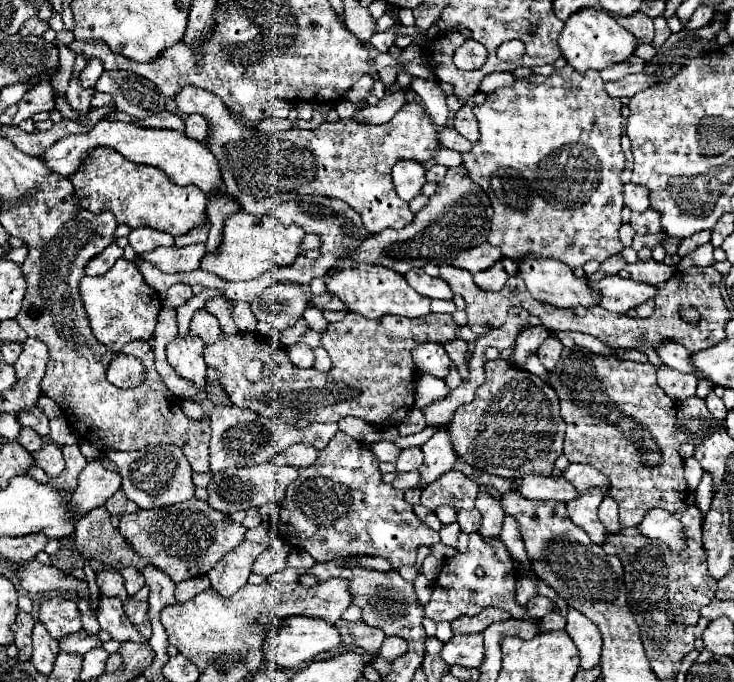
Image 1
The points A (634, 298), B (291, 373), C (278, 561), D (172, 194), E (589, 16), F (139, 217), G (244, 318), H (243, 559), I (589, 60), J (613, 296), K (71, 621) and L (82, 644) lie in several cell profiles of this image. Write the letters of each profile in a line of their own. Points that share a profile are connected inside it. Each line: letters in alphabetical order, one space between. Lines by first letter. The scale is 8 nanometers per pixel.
A J
B
C
D F
E I
G
H
K
L

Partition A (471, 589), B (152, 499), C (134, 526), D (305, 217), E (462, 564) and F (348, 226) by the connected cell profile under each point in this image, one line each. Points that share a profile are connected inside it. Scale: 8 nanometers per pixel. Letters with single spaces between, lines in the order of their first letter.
A E
B
C
D F

